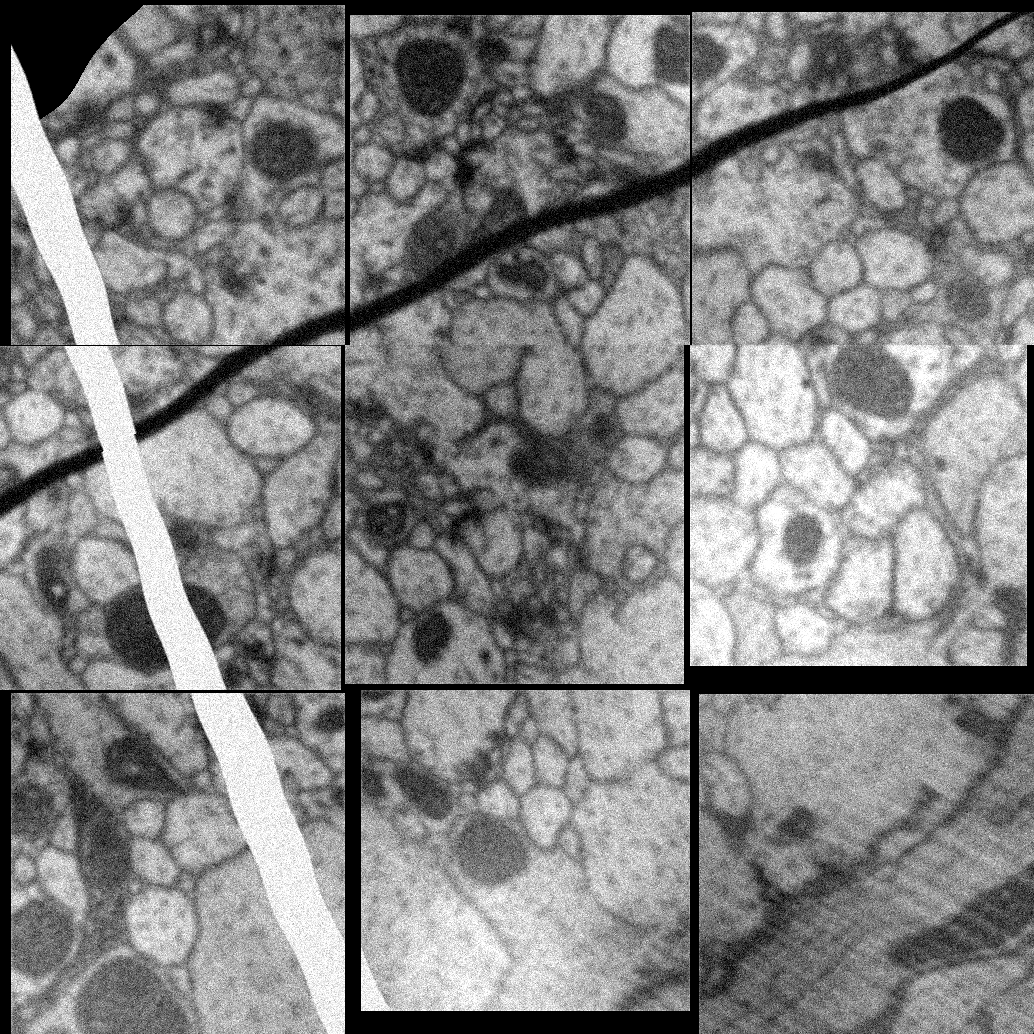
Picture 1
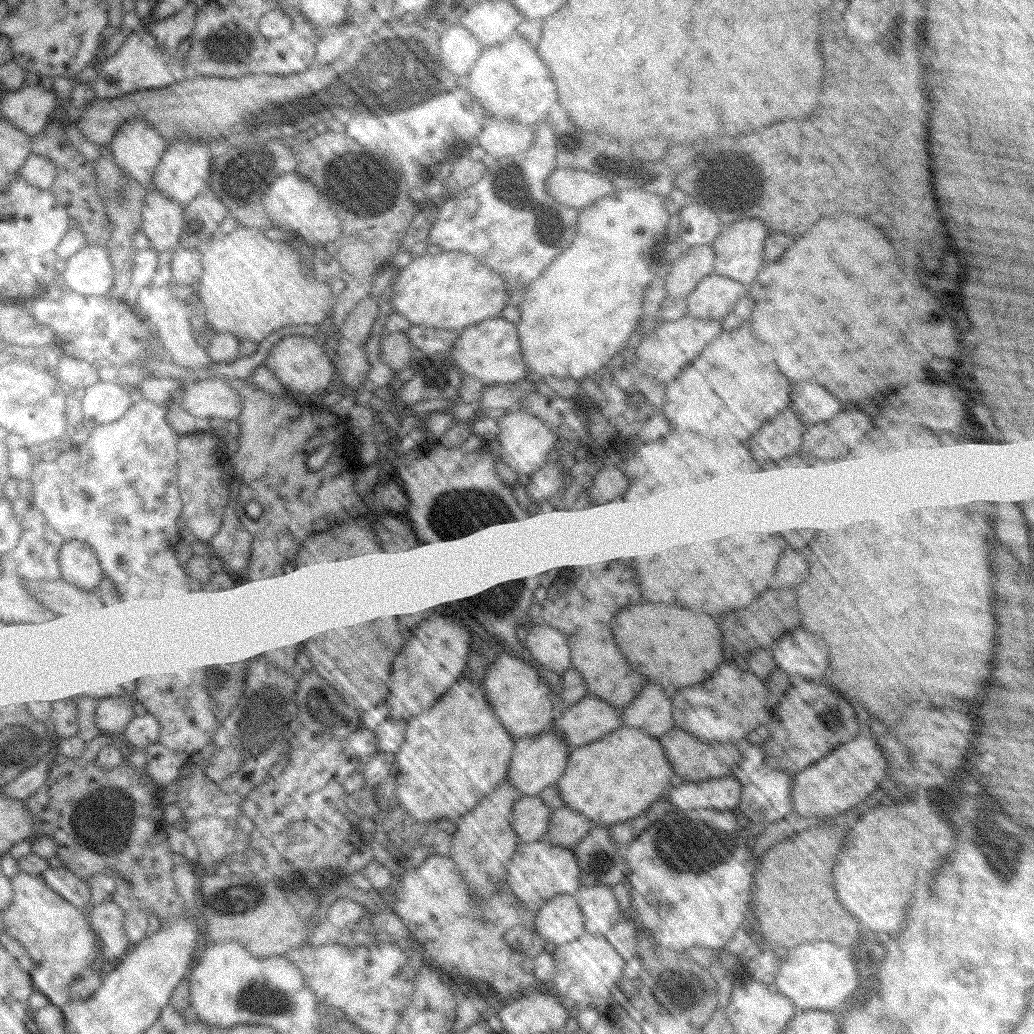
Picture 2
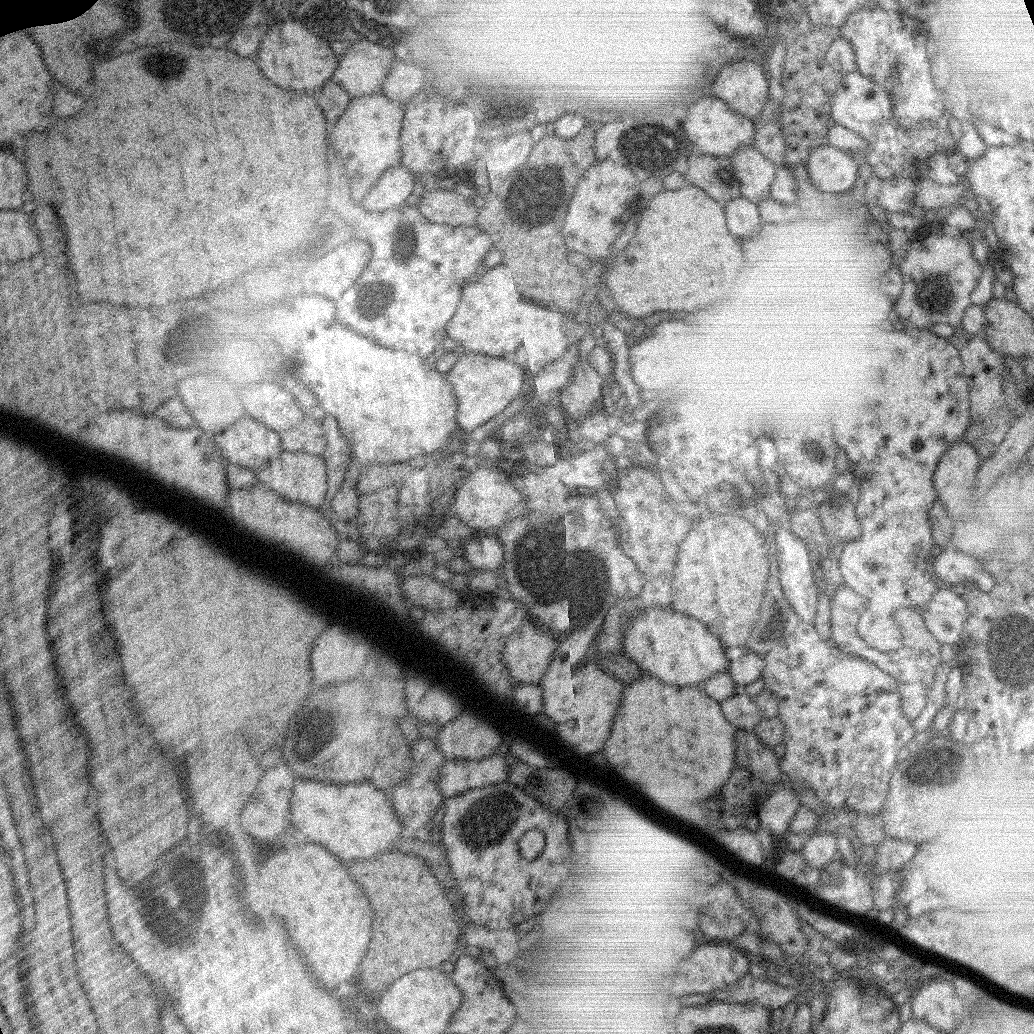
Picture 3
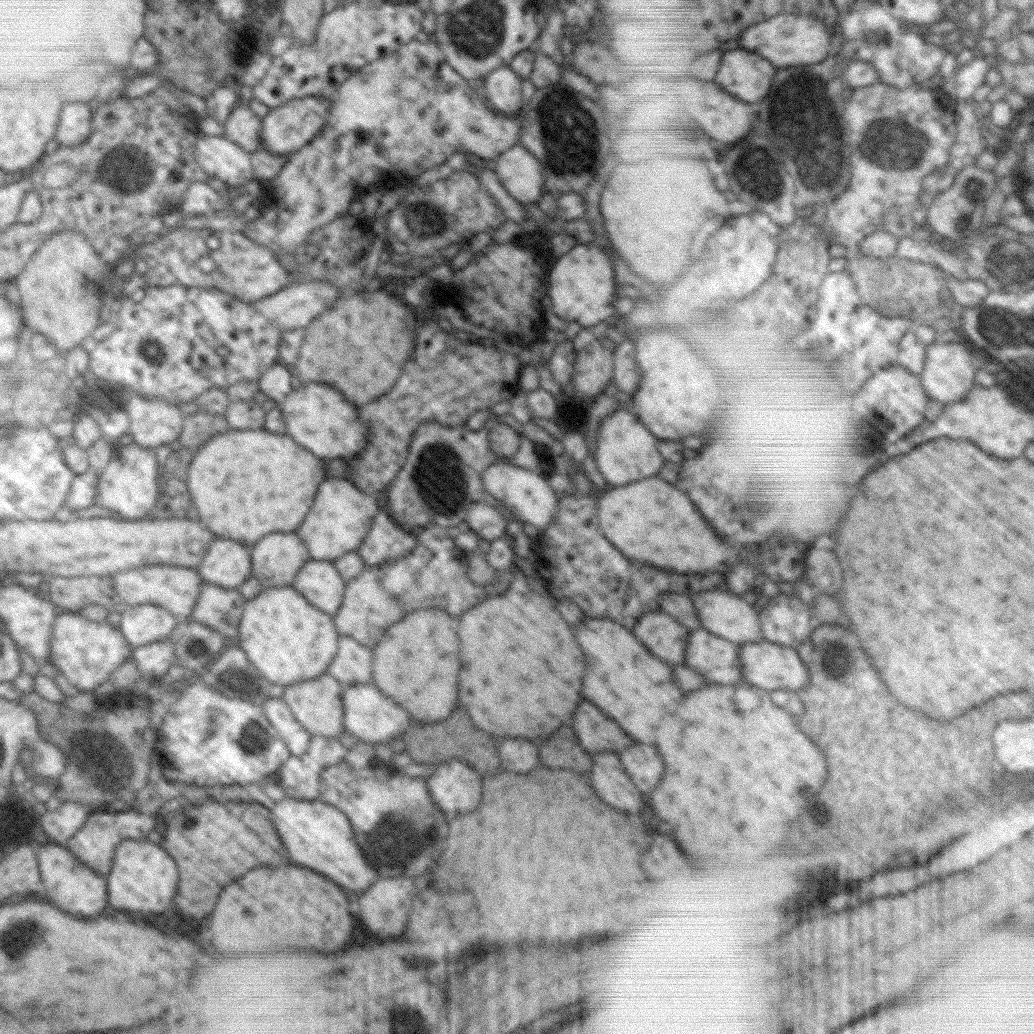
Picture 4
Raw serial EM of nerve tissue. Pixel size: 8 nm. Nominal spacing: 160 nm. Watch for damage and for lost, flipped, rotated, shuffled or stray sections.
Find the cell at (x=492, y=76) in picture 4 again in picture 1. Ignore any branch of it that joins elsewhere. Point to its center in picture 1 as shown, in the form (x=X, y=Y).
(x=188, y=317)

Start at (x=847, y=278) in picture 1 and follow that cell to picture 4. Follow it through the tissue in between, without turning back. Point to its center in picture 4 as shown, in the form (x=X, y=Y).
(x=142, y=626)

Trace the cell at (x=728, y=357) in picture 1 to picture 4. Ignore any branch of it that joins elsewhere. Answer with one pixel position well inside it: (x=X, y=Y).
(x=277, y=558)

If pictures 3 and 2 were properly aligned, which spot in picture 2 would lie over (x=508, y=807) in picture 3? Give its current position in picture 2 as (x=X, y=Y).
(x=666, y=842)

